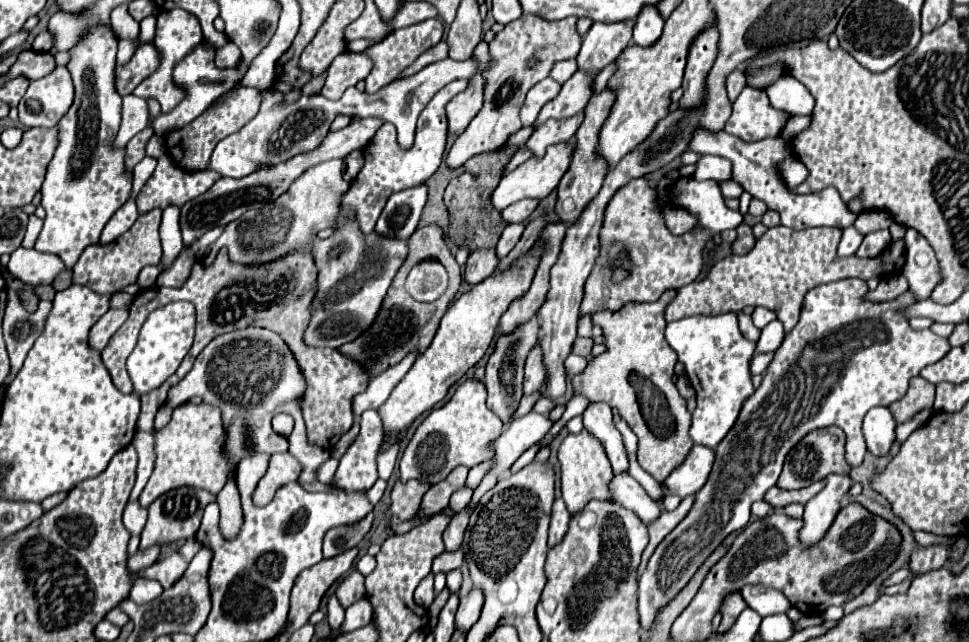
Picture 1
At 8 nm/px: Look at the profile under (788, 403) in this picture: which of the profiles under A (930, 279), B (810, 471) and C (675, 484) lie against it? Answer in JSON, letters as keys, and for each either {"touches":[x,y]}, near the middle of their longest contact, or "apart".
{"A":{"touches":[914,293]},"B":{"touches":[805,435]},"C":{"touches":[709,472]}}

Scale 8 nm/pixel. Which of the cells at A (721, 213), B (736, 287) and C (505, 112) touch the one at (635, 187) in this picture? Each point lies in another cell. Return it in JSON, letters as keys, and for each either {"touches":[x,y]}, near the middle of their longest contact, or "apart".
{"A":{"touches":[706,228]},"B":{"touches":[685,285]},"C":"apart"}

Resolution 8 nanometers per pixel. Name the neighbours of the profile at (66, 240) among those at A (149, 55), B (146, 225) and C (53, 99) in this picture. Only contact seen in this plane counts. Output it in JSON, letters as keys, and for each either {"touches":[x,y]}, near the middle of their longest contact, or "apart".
{"A":{"touches":[114,83]},"B":{"touches":[83,252]},"C":{"touches":[73,96]}}

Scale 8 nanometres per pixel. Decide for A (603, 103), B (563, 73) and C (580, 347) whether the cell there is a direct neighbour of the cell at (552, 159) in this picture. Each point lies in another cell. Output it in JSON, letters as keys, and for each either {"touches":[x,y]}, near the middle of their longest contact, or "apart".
{"A":{"touches":[569,164]},"B":"apart","C":"apart"}

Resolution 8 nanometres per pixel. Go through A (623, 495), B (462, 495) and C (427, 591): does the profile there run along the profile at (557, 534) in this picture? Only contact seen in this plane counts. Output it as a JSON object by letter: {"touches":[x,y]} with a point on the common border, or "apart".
{"A":"apart","B":"apart","C":"apart"}

